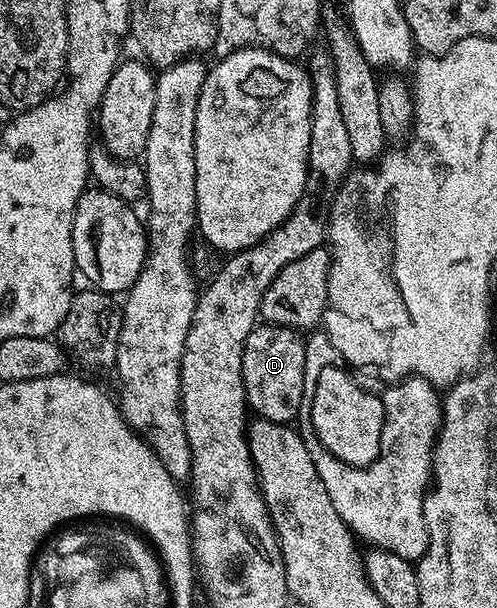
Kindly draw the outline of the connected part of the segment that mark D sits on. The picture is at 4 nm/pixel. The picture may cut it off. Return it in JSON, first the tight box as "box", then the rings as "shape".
{"box":[243,325,305,424],"shape":[[[258,325],[243,349],[243,385],[248,410],[254,416],[292,424],[300,416],[305,376],[305,339],[291,327]]]}

